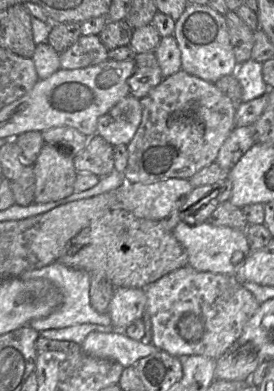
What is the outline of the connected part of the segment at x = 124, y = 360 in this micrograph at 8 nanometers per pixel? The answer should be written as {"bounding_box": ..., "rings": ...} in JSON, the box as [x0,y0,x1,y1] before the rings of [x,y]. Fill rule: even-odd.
{"bounding_box":[81,332,162,368],"rings":[[[91,332],[81,344],[81,350],[93,357],[114,360],[124,368],[134,366],[141,358],[162,351],[152,343],[137,341],[125,333]]]}

